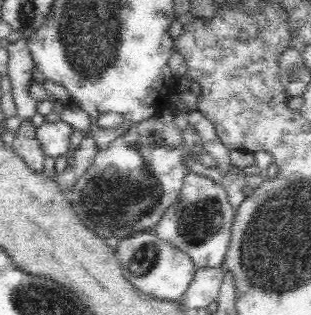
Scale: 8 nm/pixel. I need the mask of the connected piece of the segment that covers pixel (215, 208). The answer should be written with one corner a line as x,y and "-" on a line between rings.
190,172
184,178
178,201
165,211
154,233
158,239
188,255
197,269
219,268
228,251
234,210
222,185

